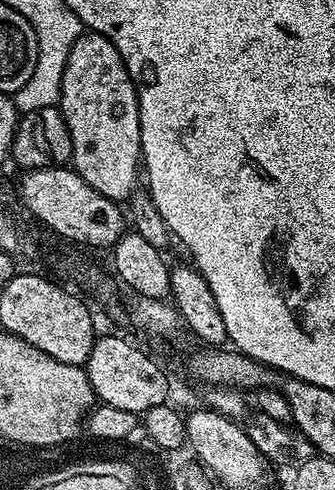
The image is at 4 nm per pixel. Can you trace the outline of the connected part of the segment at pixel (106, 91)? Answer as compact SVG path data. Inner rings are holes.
M81 33L78 41L66 57L66 69L62 73L60 86L60 111L64 114L66 125L70 129L72 142L71 166L102 197L124 201L133 194L136 174L142 171L140 154L140 106L136 100L136 87L132 84L130 73L114 45L106 37L95 33Z

